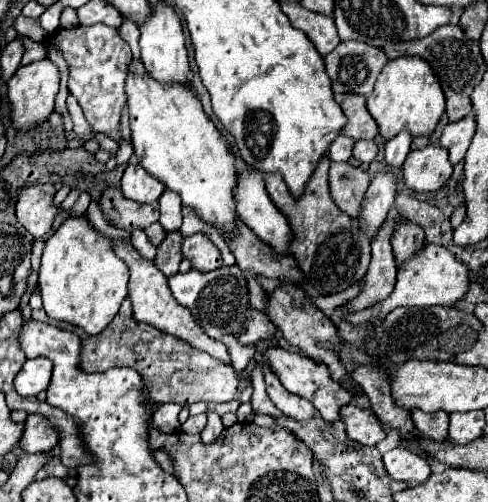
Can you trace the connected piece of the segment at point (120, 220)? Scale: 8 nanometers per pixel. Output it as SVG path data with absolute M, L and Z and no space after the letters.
M110 186L102 195L102 215L110 213L110 221L114 227L132 231L132 229L146 229L148 225L158 221L158 203L136 203L126 197L117 186Z

